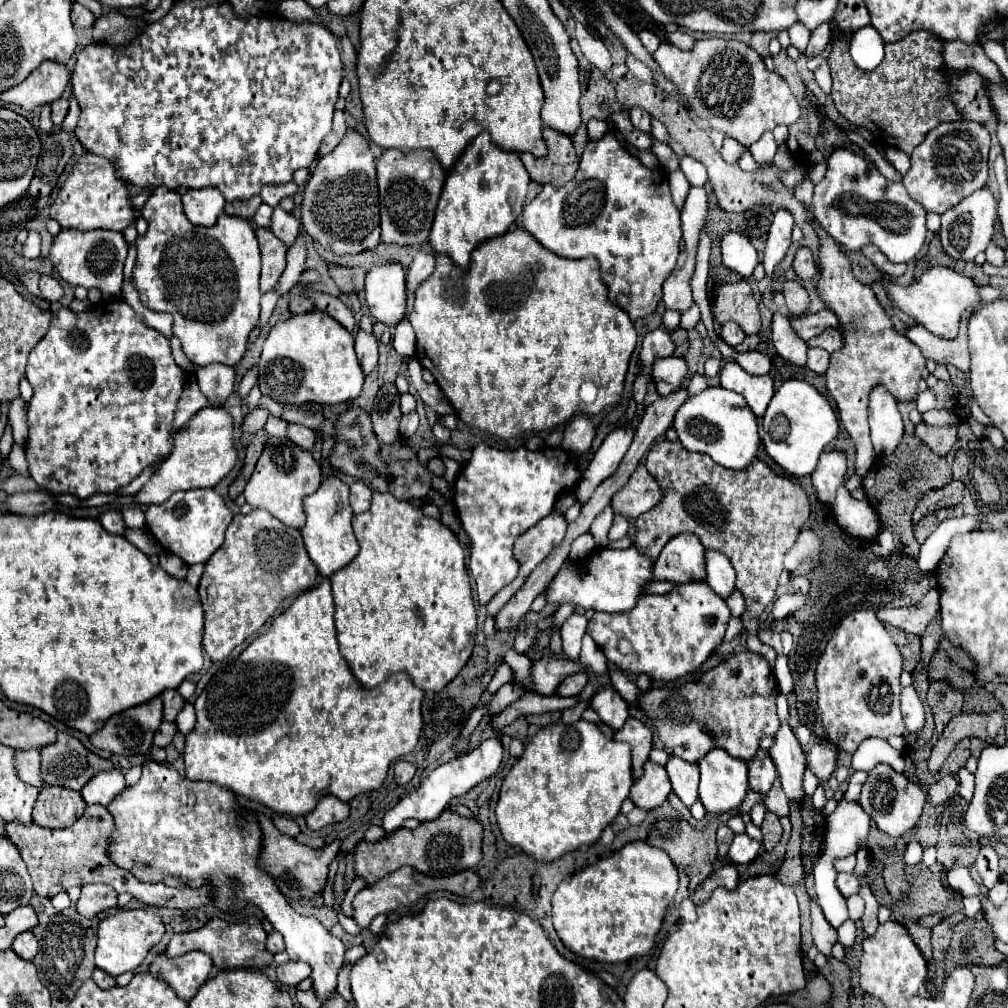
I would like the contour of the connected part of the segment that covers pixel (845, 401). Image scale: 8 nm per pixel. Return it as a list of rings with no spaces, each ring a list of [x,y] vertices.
[[[814,219],[810,223],[820,239],[818,295],[826,301],[826,307],[838,315],[840,333],[844,337],[844,349],[838,349],[830,355],[826,385],[832,399],[836,401],[842,425],[854,439],[856,475],[864,479],[876,459],[868,431],[868,397],[872,385],[882,383],[896,397],[896,401],[914,401],[920,373],[926,367],[926,359],[910,339],[906,339],[902,333],[894,329],[888,313],[880,307],[870,285],[864,285],[854,277],[850,259],[844,251],[840,251],[838,243],[832,241],[832,237],[828,237],[828,233],[820,229],[820,225]]]

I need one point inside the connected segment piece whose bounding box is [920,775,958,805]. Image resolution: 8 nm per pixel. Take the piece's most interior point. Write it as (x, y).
(945, 788)

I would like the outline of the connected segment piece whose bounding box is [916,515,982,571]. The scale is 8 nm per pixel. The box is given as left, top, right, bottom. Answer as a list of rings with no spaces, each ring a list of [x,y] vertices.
[[[962,515],[962,517],[952,517],[952,519],[944,519],[938,529],[926,539],[926,543],[920,547],[920,555],[916,559],[918,567],[922,571],[934,571],[940,563],[940,557],[944,557],[950,539],[956,533],[966,533],[966,531],[974,531],[980,529],[982,521],[974,515]]]

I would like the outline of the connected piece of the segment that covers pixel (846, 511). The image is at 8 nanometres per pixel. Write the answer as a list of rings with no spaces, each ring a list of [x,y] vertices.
[[[844,487],[840,489],[832,511],[836,515],[838,525],[846,529],[852,537],[872,541],[872,537],[876,537],[876,533],[880,531],[880,521],[870,503],[852,499],[852,495]]]

